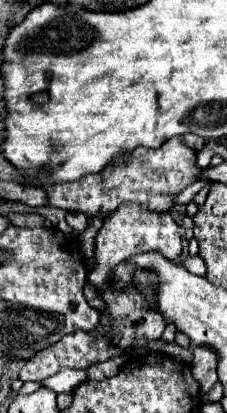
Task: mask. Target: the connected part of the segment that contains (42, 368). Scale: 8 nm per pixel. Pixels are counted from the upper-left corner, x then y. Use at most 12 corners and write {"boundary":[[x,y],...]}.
{"boundary":[[103,292],[99,328],[71,332],[21,368],[41,382],[61,368],[159,340],[155,292]]}

